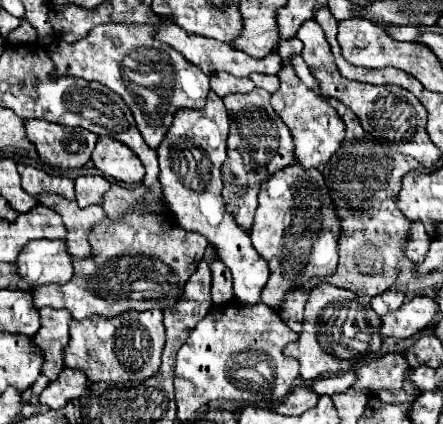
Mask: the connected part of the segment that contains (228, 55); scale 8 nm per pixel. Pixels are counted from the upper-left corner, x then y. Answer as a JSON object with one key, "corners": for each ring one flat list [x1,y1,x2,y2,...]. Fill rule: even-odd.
{"corners":[[171,24,171,26,161,26,157,30,157,40,173,46,175,50,179,50,191,64,199,66,205,74,215,74,215,72,229,72,233,76,249,76,253,72,261,72,261,74,277,74,281,70,281,58,277,52,269,52,265,58,249,58,249,54,241,52,241,50,233,50,233,46,217,42,217,40,209,40,205,36,195,36,195,34,187,34,185,30,181,30,179,26]]}

